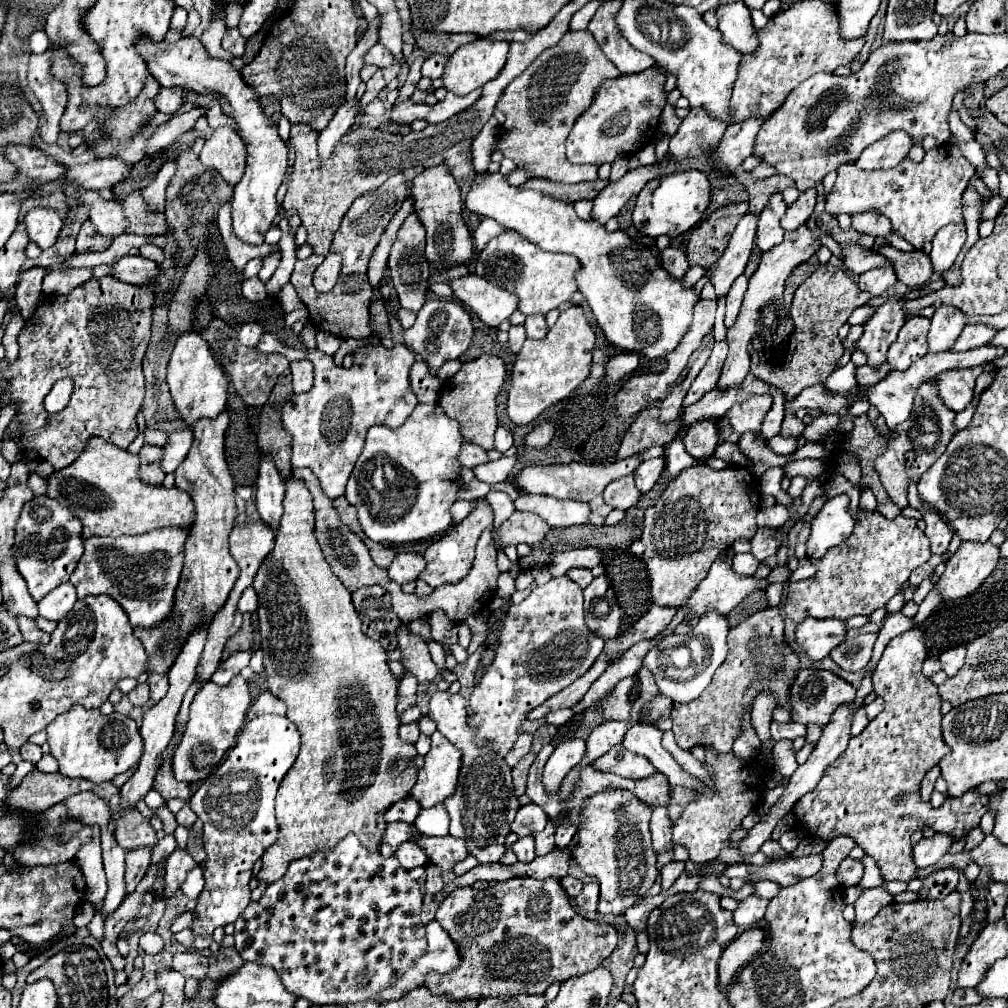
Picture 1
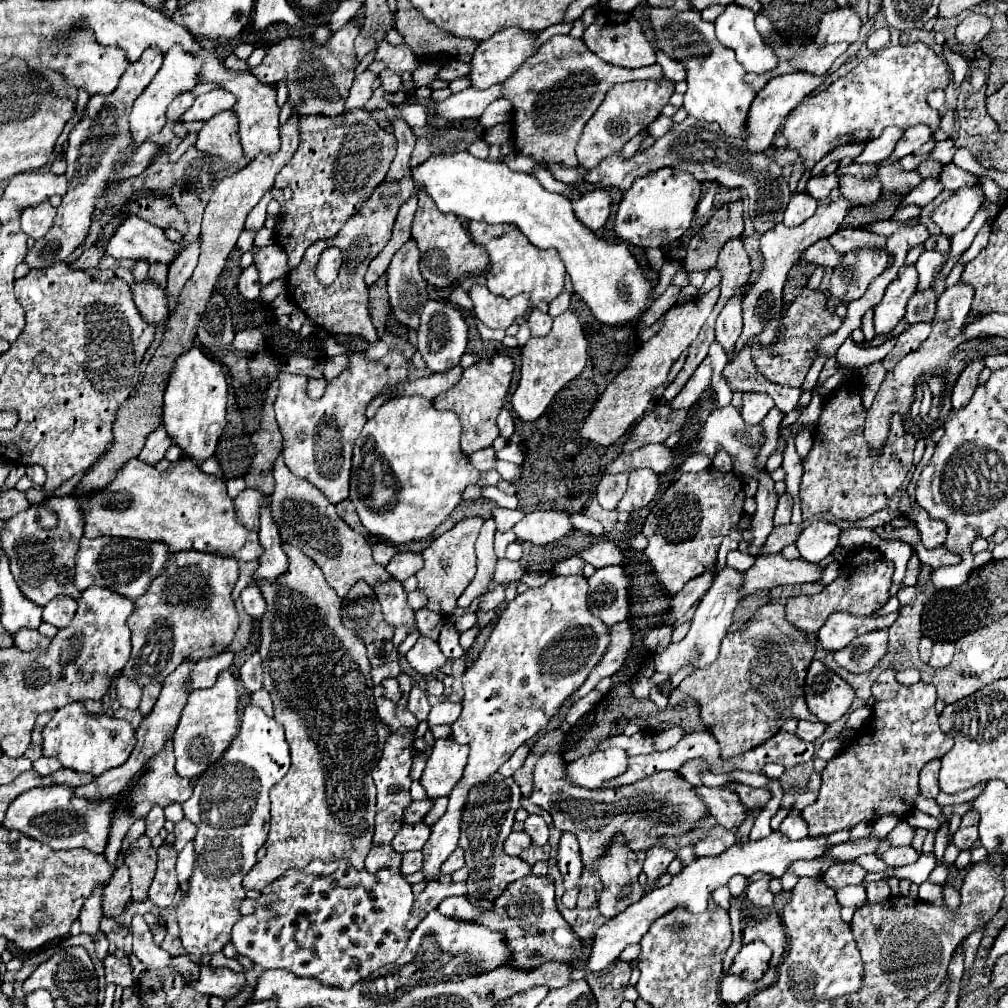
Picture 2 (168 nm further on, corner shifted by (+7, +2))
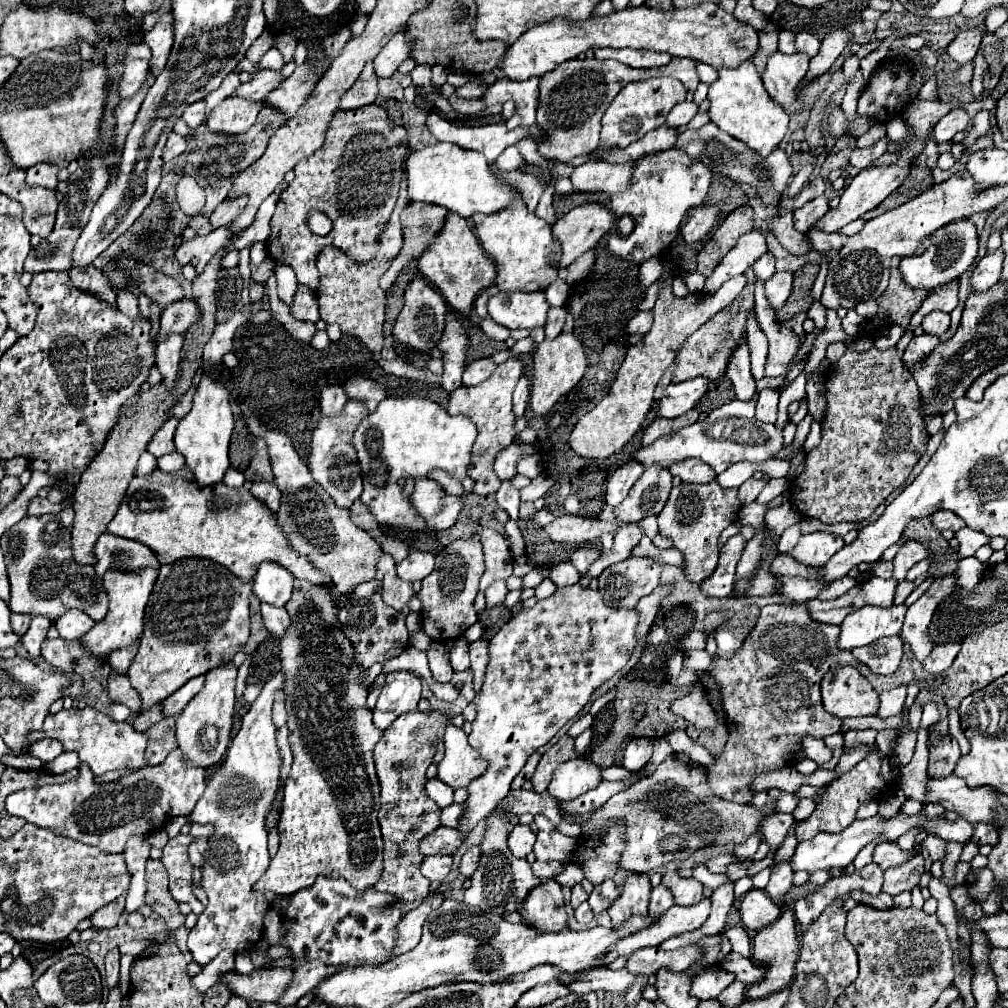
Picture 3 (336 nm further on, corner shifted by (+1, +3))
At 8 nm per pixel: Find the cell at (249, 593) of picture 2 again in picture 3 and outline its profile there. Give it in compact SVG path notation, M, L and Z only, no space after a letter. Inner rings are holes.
M262 603L262 619L264 619L266 629L270 633L274 633L276 637L282 637L286 633L286 629L290 627L290 623L292 623L292 619L290 619L286 609L274 607L274 605L266 605L266 603Z

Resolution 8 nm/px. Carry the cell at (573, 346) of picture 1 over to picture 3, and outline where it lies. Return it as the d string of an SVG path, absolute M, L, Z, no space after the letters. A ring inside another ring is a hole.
M560 333L560 337L556 337L554 341L544 339L538 345L538 353L534 355L532 369L534 369L534 377L530 391L530 407L536 415L546 415L554 407L554 403L582 379L586 371L586 355L574 333Z

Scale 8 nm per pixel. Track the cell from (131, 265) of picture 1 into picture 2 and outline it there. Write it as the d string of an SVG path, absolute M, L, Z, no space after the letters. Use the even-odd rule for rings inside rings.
M146 278L142 282L134 280L132 282L132 296L134 296L134 302L146 322L152 322L154 326L166 322L168 302L166 302L166 292L160 284L156 284L150 278Z

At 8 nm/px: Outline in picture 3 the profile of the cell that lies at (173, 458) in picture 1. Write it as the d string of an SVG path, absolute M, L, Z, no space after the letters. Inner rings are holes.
M176 451L158 459L158 469L164 471L164 473L176 473L182 467L184 467L184 457L180 453L176 453Z

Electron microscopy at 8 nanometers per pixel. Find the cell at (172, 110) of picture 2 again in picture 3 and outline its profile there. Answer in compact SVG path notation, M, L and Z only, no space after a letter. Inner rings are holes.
M196 101L194 105L188 105L184 115L182 115L182 119L188 123L190 129L196 129L198 125L202 125L204 119L206 119L206 105L204 105L204 101Z

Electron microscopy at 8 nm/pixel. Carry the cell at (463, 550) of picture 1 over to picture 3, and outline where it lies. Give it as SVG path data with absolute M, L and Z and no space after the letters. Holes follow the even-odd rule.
M478 535L472 539L458 539L450 543L438 557L434 571L422 579L422 589L418 599L422 601L422 629L432 641L448 643L464 635L464 631L478 621L478 613L474 609L474 599L478 595L478 583L484 573L484 555Z

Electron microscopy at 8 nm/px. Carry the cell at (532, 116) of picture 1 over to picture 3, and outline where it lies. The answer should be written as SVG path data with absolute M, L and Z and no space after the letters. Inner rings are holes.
M672 57L664 67L656 69L632 69L620 61L598 61L598 59L570 59L558 65L554 71L542 75L540 85L540 105L538 105L538 125L546 131L548 141L540 145L544 157L558 161L570 161L574 157L584 157L598 147L600 139L600 119L612 99L622 87L632 81L644 81L652 77L676 77L684 83L688 91L694 91L700 85L694 59Z

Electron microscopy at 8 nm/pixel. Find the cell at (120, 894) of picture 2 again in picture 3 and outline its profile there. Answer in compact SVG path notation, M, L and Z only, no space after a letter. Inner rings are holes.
M118 897L118 901L112 901L110 905L98 909L98 913L94 913L94 915L90 917L92 927L94 927L94 929L112 929L112 927L116 927L118 917L120 917L122 911L124 911L124 899L126 899L126 897Z

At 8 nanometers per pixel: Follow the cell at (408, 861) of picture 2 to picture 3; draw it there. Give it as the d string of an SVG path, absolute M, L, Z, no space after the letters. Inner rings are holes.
M432 855L432 857L424 857L422 861L422 875L430 881L444 881L450 869L452 869L450 855Z

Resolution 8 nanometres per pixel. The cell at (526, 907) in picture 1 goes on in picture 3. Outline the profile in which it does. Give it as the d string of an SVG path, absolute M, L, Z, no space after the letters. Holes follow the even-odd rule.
M556 881L538 885L522 903L520 915L538 931L562 931L568 925L562 887Z

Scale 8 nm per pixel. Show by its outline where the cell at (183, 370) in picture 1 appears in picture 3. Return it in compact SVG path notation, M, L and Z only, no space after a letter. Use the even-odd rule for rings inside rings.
M204 375L194 395L192 411L180 419L174 437L176 451L184 455L186 467L192 471L198 487L210 487L220 483L224 473L228 471L230 467L228 445L230 445L232 429L234 429L234 417L230 409L230 393L210 375Z

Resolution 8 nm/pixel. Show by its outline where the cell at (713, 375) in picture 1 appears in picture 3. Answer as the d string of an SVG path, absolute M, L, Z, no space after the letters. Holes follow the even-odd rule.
M704 377L692 379L690 383L670 383L658 401L658 417L674 419L690 411L706 393L706 385L708 381Z

